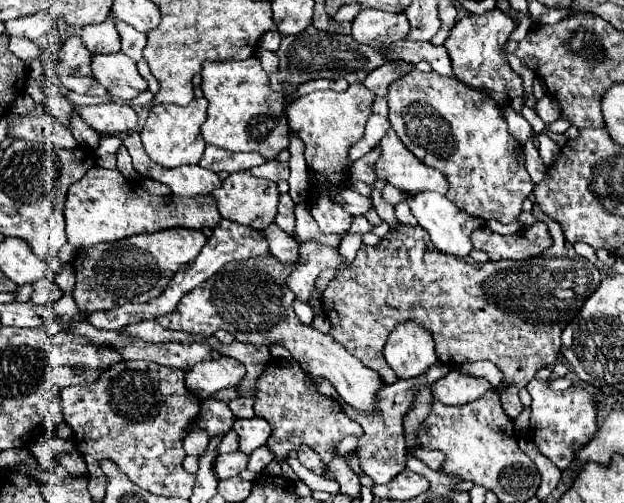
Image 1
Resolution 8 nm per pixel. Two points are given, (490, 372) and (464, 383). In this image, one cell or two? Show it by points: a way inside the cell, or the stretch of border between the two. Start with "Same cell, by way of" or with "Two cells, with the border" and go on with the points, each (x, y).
Two cells, with the border (454, 367), (455, 369), (463, 370), (465, 373), (469, 373), (469, 375), (484, 377), (487, 381), (489, 381), (492, 388)

